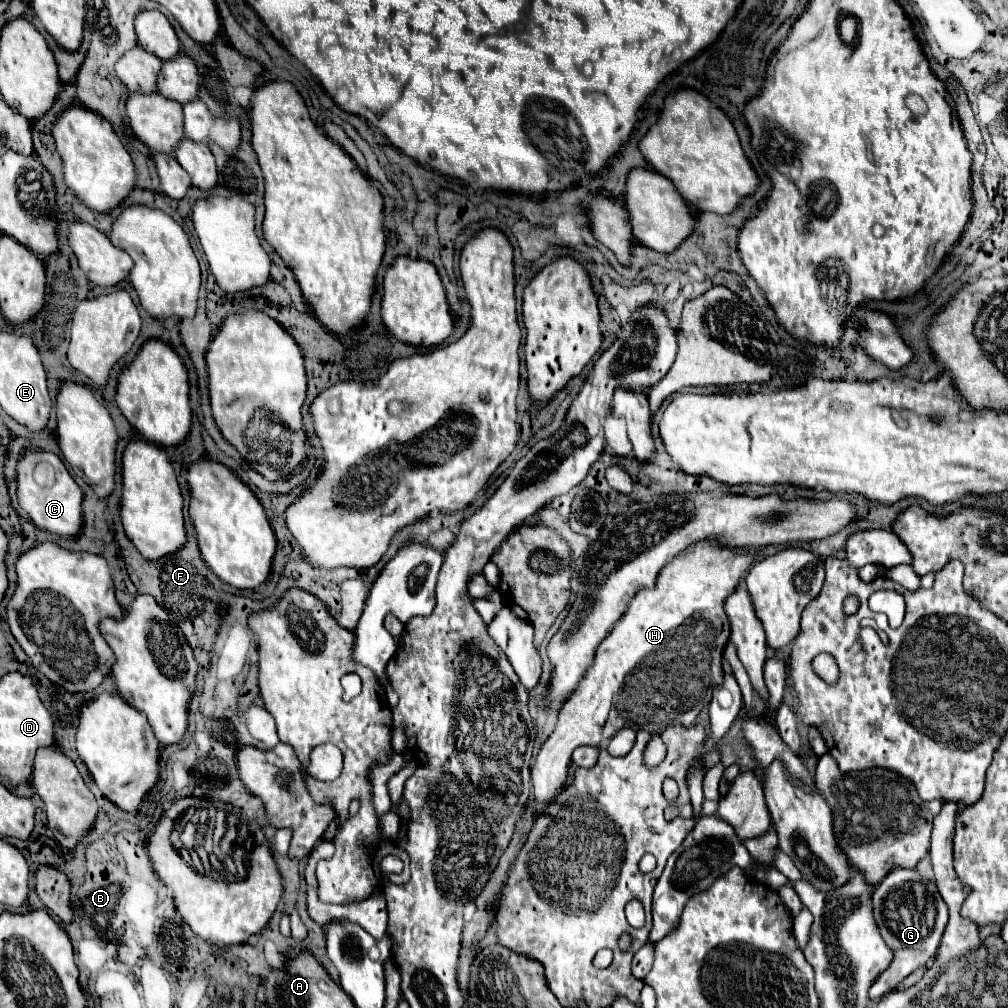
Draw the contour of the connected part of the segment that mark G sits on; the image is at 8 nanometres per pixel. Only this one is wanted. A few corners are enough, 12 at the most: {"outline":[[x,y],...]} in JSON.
{"outline":[[897,868],[873,914],[895,958],[869,998],[935,956],[947,904],[935,882]]}

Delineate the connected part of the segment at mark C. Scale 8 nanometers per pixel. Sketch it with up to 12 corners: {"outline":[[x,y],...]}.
{"outline":[[59,456],[17,462],[17,498],[39,530],[81,530],[81,488]]}

